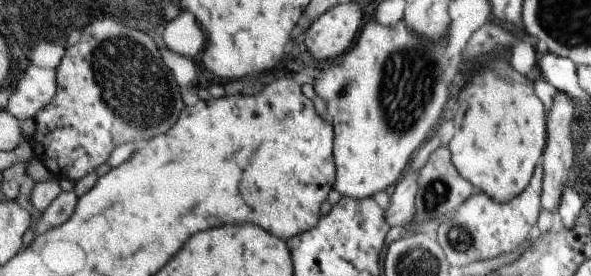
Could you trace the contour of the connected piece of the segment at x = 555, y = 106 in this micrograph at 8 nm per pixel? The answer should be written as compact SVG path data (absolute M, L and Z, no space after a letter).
M555 91L551 99L552 105L548 117L548 134L546 137L546 147L544 150L541 165L545 167L544 175L544 195L542 204L547 210L553 209L560 203L561 194L563 194L565 183L571 175L571 168L574 167L573 160L573 139L571 138L571 123L575 117L575 107L573 98L565 92Z

